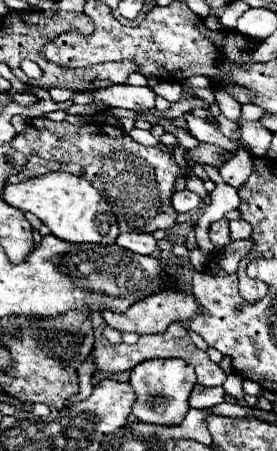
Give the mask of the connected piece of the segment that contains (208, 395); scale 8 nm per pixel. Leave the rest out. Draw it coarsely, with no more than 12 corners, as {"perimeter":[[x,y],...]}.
{"perimeter":[[195,384],[191,408],[211,408],[225,400],[225,390]]}

